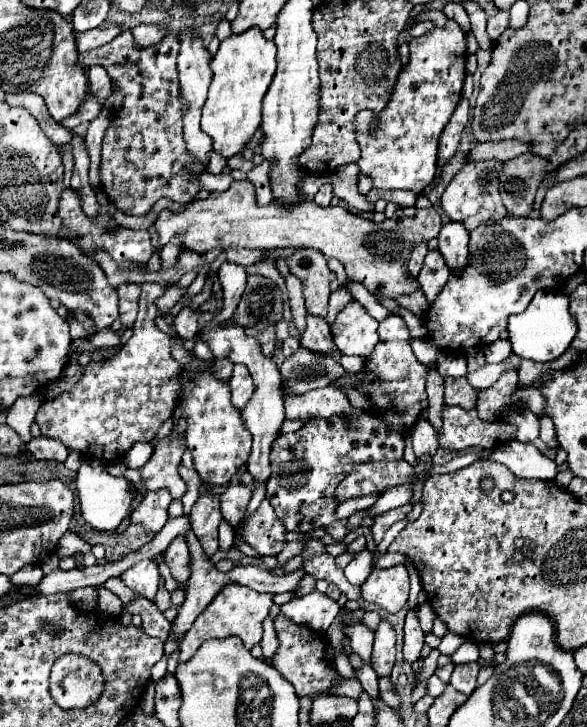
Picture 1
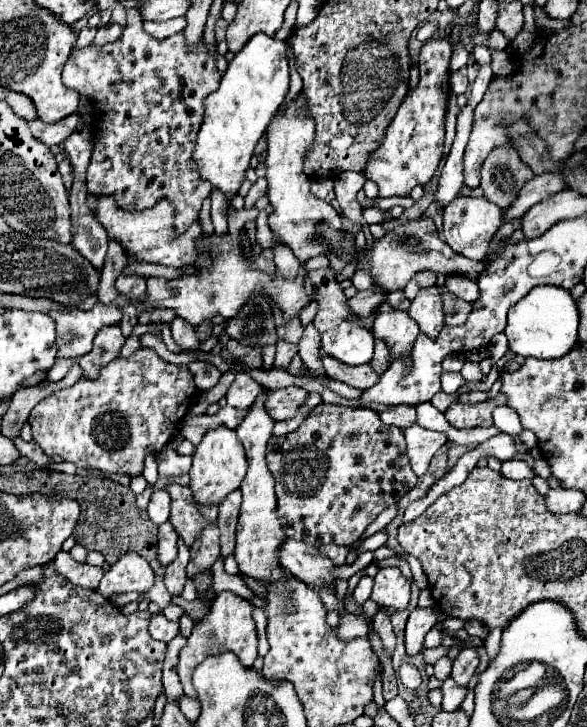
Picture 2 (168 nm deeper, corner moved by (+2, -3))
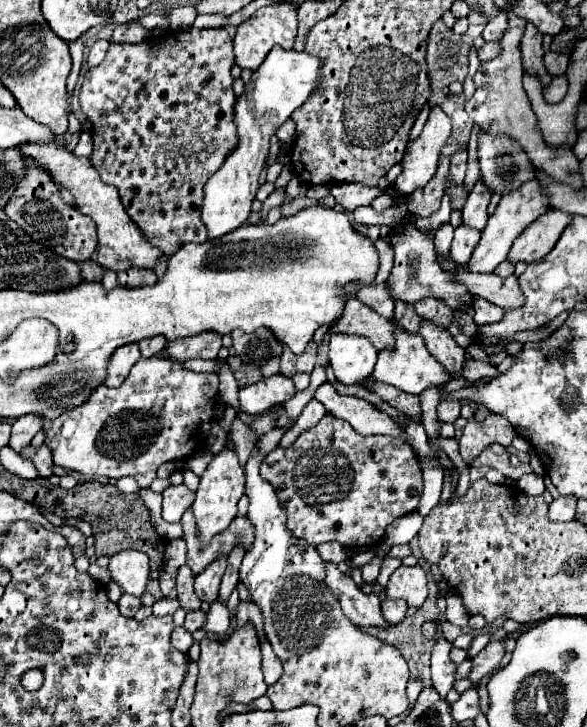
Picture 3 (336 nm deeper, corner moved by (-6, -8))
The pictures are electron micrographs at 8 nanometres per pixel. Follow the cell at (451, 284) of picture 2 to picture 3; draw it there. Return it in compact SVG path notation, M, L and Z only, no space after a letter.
M476 297L476 299L474 299L474 323L476 323L478 327L502 321L502 315L504 315L502 307L496 307L496 305L488 303L488 301L482 299L482 297Z

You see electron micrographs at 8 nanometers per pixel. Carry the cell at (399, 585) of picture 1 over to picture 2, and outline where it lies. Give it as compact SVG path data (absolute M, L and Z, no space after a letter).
M380 568L374 578L370 600L378 606L404 610L410 600L410 582L402 576L400 568Z

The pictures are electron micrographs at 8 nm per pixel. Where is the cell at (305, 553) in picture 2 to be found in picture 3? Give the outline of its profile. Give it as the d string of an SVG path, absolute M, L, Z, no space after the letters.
M334 563L326 565L326 585L334 591L334 595L340 599L342 611L346 613L346 617L358 625L358 627L390 627L390 623L386 623L382 619L380 613L380 597L374 593L364 593L354 581L352 577L344 575L338 571L338 567Z

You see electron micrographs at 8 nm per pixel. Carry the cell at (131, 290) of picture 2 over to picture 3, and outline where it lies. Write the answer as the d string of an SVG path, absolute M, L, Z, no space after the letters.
M132 267L128 271L118 273L118 283L124 287L142 287L142 285L154 285L156 283L156 273L154 269L138 269Z

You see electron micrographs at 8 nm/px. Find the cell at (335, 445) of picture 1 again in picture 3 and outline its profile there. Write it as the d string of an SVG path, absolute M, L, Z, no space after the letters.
M324 415L320 423L304 431L290 449L276 447L260 467L262 477L278 491L278 501L286 507L288 527L298 539L318 547L326 541L338 541L348 549L372 549L380 545L384 529L398 517L416 511L422 495L422 471L412 447L398 437L364 437L350 423Z

